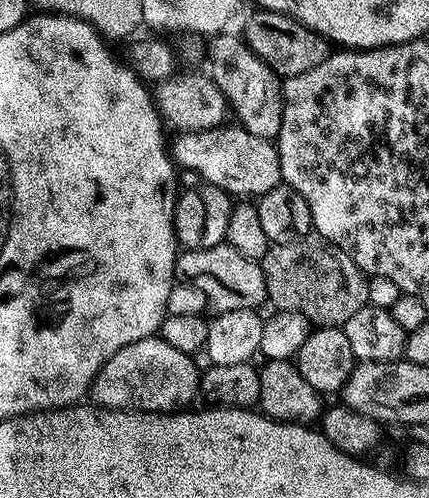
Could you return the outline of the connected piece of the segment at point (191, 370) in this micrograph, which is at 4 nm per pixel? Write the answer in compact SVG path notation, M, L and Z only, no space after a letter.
M156 335L146 337L129 347L121 347L99 369L90 387L89 397L104 409L130 409L137 413L177 413L188 408L194 397L200 396L201 370L193 363L191 354L177 351Z

